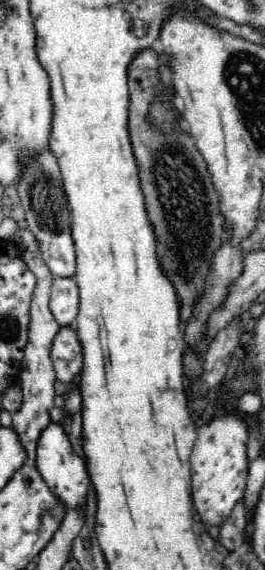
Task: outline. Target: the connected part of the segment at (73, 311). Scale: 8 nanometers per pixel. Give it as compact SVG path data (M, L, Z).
M75 278L51 280L49 309L61 328L74 327L79 315L79 288Z

